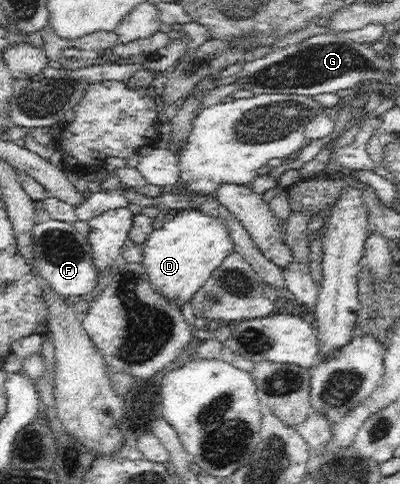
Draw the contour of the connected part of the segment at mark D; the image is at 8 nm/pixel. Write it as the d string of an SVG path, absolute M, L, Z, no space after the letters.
M182 209L174 219L164 219L162 227L150 233L143 244L141 263L154 290L182 308L196 296L230 253L234 253L234 241L225 221L199 209Z

